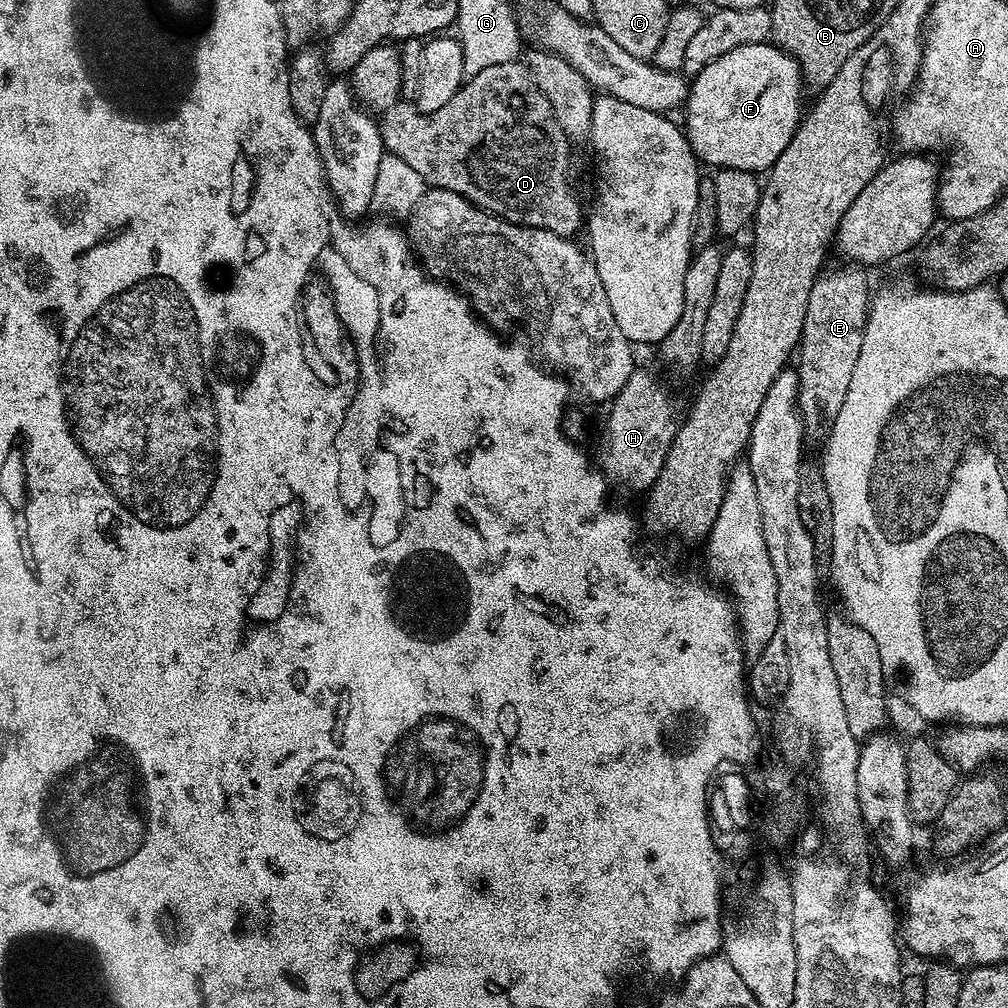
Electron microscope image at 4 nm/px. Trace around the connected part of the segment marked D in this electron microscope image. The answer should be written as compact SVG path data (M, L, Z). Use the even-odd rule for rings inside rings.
M503 62L465 79L458 94L454 94L442 110L420 112L411 99L401 98L394 107L382 113L378 123L385 153L414 166L428 188L454 190L454 194L462 194L462 198L477 208L493 212L511 224L550 230L565 238L575 237L579 228L581 231L580 200L568 181L573 145L562 126L558 126L558 118L554 118L546 94L538 90L538 82L532 77L527 63Z

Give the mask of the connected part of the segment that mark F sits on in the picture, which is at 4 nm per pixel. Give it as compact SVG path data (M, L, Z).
M772 42L738 46L730 50L730 54L722 54L722 58L710 62L710 66L691 77L683 122L697 161L704 166L709 164L712 170L733 168L757 174L767 173L774 162L778 162L782 150L790 146L790 138L794 138L802 119L800 91L805 91L805 88L799 62Z

